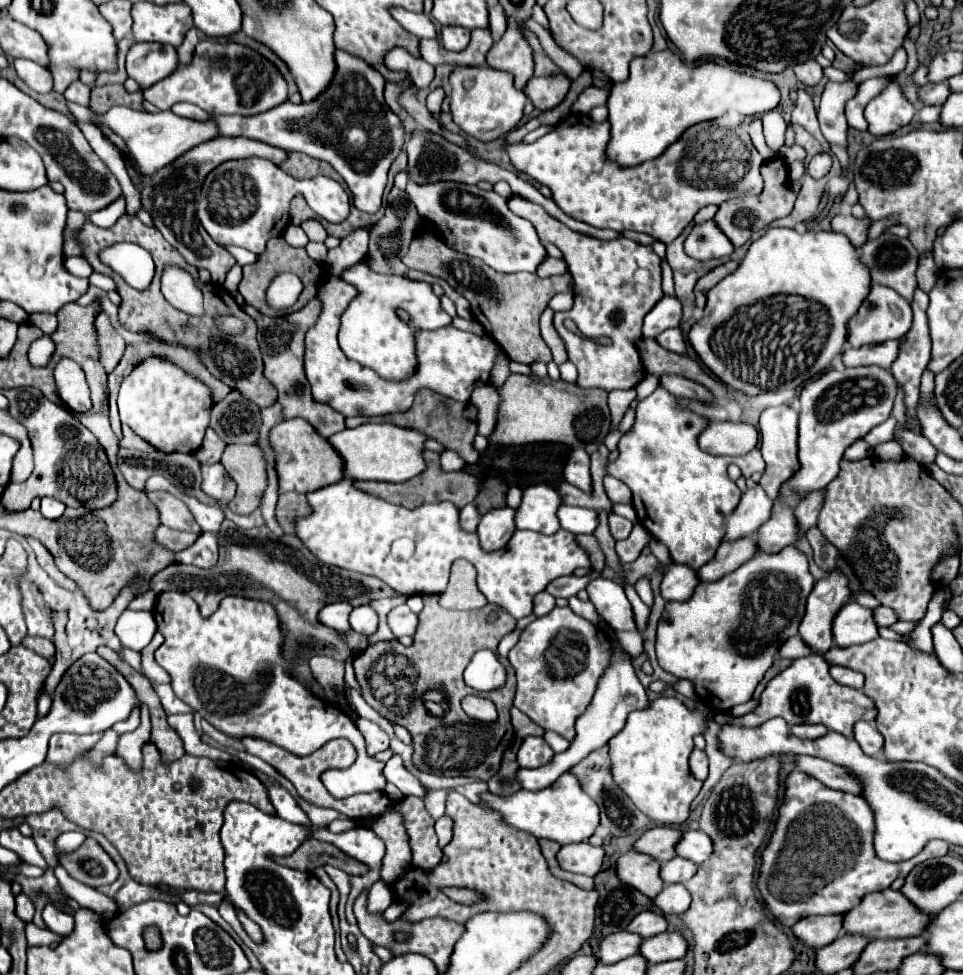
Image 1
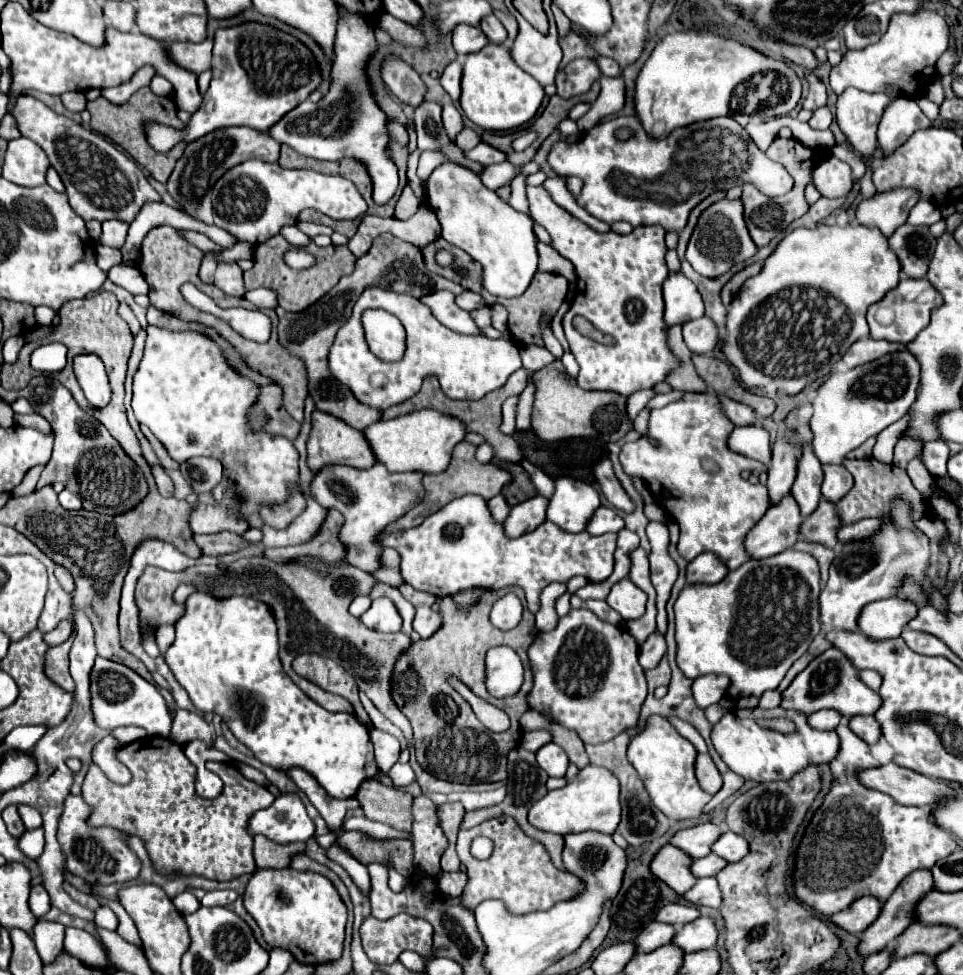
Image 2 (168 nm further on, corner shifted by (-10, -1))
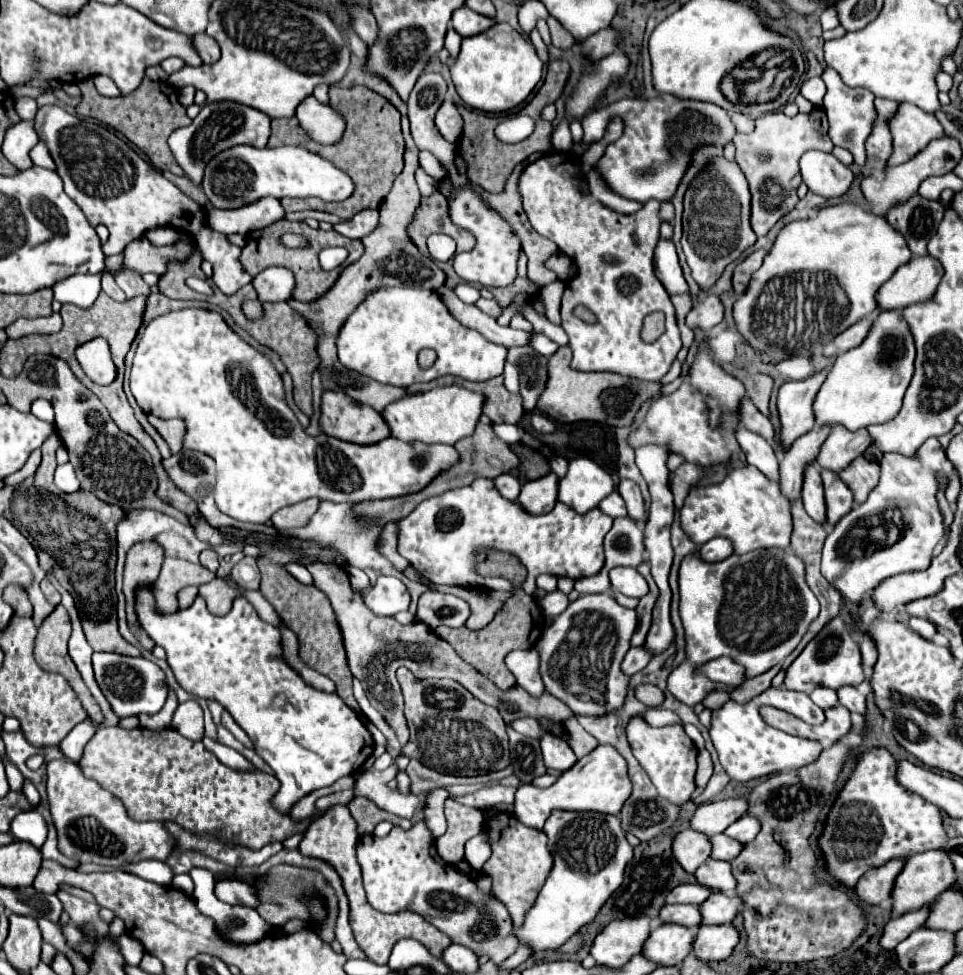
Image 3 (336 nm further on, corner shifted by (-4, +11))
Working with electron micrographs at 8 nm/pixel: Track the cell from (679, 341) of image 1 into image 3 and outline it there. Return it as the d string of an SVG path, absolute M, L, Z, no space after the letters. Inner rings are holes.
M709 294L701 298L693 310L687 314L687 326L689 328L701 328L701 330L711 330L723 320L725 308L721 306L721 300L717 294Z

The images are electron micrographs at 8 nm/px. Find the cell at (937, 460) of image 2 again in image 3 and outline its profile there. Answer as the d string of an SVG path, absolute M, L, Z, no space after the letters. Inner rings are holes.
M937 438L925 440L917 456L911 458L901 454L883 456L879 462L879 484L863 504L855 506L835 524L823 546L821 572L843 598L861 602L865 592L877 588L885 578L929 568L933 550L945 536L943 514L937 502L937 474L943 472L945 462L947 456Z

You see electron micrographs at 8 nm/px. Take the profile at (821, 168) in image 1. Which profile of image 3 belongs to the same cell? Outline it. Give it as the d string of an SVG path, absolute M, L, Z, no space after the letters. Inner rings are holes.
M809 150L801 156L801 176L807 188L823 198L843 196L853 182L853 172L845 164L819 150Z

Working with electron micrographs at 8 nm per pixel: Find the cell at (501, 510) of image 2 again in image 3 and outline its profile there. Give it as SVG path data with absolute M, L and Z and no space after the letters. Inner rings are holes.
M501 474L495 478L495 486L501 492L501 496L505 496L507 500L517 500L519 492L521 492L521 482L515 474Z

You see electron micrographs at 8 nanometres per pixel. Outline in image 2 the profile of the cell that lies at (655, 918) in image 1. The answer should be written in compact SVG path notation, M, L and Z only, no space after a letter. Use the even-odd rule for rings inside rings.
M667 904L663 906L657 916L655 916L655 922L665 922L665 924L671 924L671 926L677 926L681 928L683 924L695 920L699 916L699 912L691 906L683 906L683 904Z

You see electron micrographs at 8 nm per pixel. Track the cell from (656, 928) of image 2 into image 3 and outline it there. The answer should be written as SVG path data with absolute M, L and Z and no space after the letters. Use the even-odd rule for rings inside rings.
M669 904L659 914L661 922L675 922L687 928L701 926L701 908L697 904Z

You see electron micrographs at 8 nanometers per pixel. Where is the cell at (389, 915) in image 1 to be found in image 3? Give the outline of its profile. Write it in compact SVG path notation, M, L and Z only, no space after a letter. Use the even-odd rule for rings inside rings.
M483 828L481 834L477 834L475 838L471 838L465 844L465 860L471 864L473 870L481 870L483 864L489 860L491 856L491 844L489 844L489 834Z

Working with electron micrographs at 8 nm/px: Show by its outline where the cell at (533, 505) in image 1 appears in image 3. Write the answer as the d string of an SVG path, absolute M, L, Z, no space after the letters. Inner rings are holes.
M575 458L569 472L559 480L559 502L577 512L589 512L615 490L613 476L591 458Z

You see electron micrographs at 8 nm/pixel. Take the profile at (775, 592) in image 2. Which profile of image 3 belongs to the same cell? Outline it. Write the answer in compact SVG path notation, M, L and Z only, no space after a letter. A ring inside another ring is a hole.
M727 538L709 540L699 548L697 554L685 556L679 568L679 614L685 628L687 656L699 664L705 664L713 658L729 656L745 666L747 678L755 678L767 672L769 668L781 664L795 650L795 646L807 632L809 624L819 614L819 600L805 582L803 562L797 556L793 556L793 552L777 548L753 550L749 554L737 556L733 554L733 544Z

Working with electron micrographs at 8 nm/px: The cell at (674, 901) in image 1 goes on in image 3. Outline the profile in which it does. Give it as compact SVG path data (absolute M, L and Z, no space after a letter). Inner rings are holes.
M709 858L703 866L697 868L695 878L699 884L703 884L715 892L727 892L727 890L737 888L737 880L731 872L731 862L723 862L723 860Z

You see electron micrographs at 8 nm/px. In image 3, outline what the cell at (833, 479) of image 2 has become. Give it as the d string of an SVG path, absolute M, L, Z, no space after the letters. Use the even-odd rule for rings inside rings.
M837 424L837 428L831 428L829 438L821 446L821 452L817 456L817 466L829 468L833 472L841 472L847 468L851 460L861 456L871 444L871 436L865 428L857 432L849 432Z

